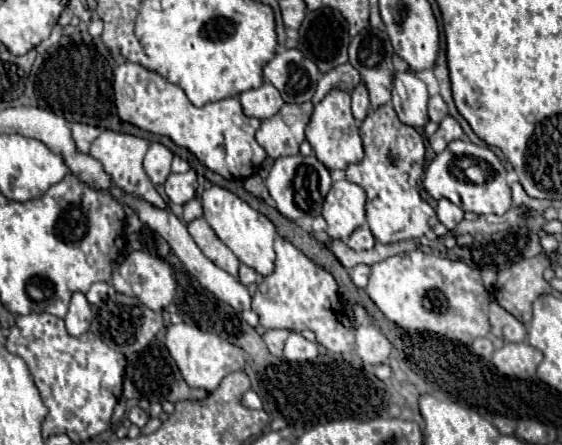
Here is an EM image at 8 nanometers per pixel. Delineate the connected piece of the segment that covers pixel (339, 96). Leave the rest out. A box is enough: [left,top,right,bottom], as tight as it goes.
[307,91,363,171]

